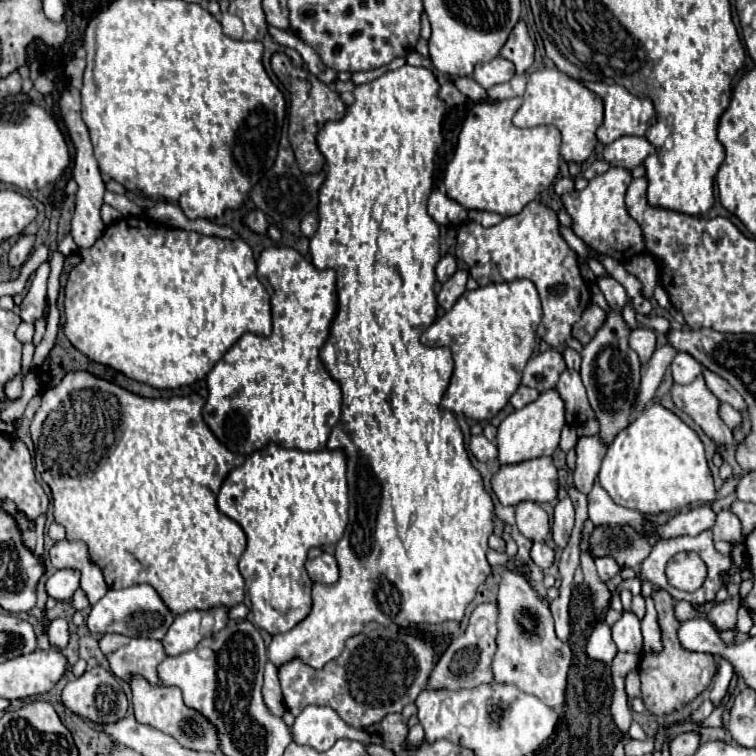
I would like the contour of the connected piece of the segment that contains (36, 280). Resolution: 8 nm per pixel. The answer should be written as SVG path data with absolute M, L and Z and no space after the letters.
M43 262L31 282L31 288L27 296L21 302L21 320L23 322L35 322L43 316L43 300L47 294L47 278L49 278L49 262Z

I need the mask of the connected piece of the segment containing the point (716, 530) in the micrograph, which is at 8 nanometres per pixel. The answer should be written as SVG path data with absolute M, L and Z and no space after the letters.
M721 510L712 529L713 541L741 542L741 522L731 510Z

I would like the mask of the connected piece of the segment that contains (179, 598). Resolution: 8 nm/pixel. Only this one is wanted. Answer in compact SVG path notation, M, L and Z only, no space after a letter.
M89 372L67 374L55 388L45 390L41 398L43 398L43 402L31 422L31 438L35 444L35 468L53 492L55 522L67 530L69 542L81 540L89 546L93 560L101 566L101 570L105 574L107 586L113 590L121 590L121 588L131 588L137 584L149 584L157 590L157 594L161 596L161 600L173 614L183 614L189 610L209 610L209 608L219 608L219 606L233 608L233 606L241 604L243 596L245 596L245 582L237 570L237 562L245 550L245 532L241 530L241 526L235 520L231 520L229 516L219 512L215 500L217 500L219 488L221 488L223 480L227 478L227 474L231 470L235 470L237 466L241 466L245 462L245 456L241 456L241 454L235 456L213 436L209 426L201 418L205 400L197 394L173 396L169 400L143 398L143 396L137 396L133 392L127 392L127 390L107 382L107 380L95 378Z

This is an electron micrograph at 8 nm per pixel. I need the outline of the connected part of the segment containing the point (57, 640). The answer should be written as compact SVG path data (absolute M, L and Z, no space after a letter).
M63 618L51 620L49 642L51 642L51 646L55 646L59 650L63 650L69 644L69 624L67 624L67 620L63 620Z

